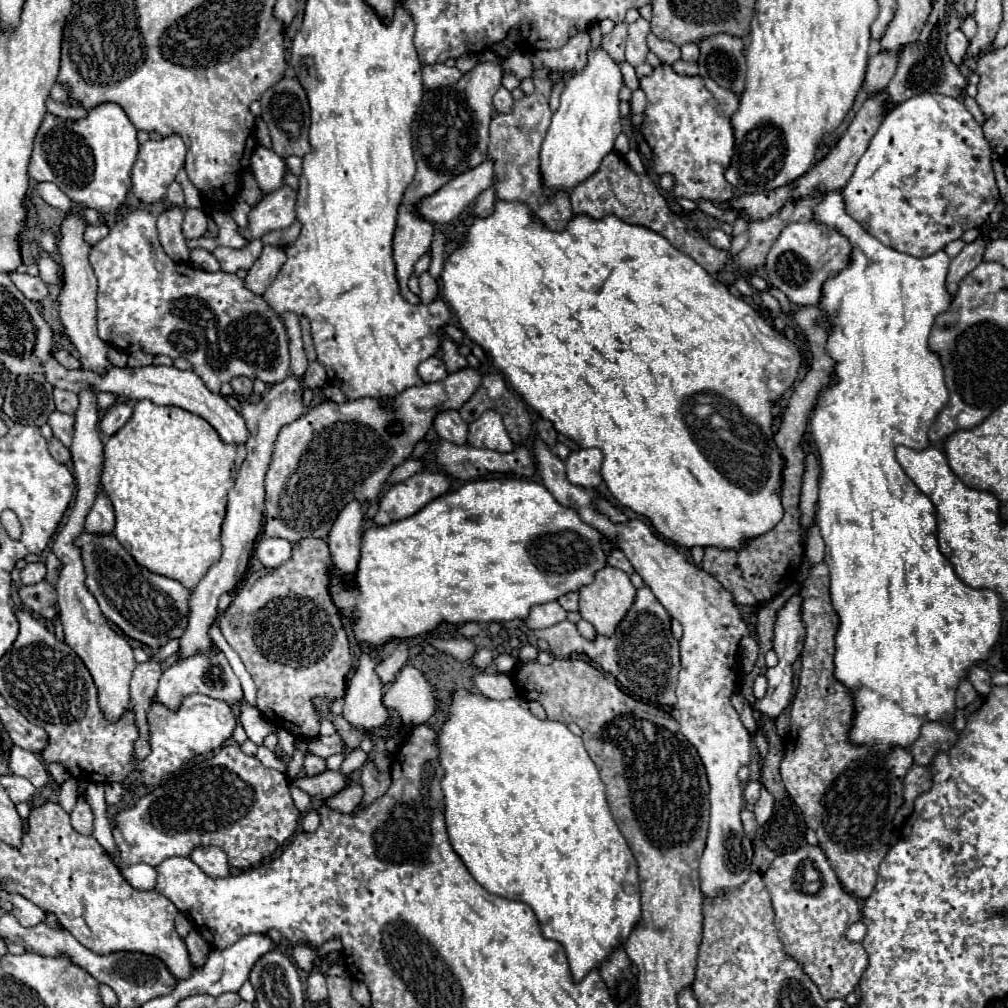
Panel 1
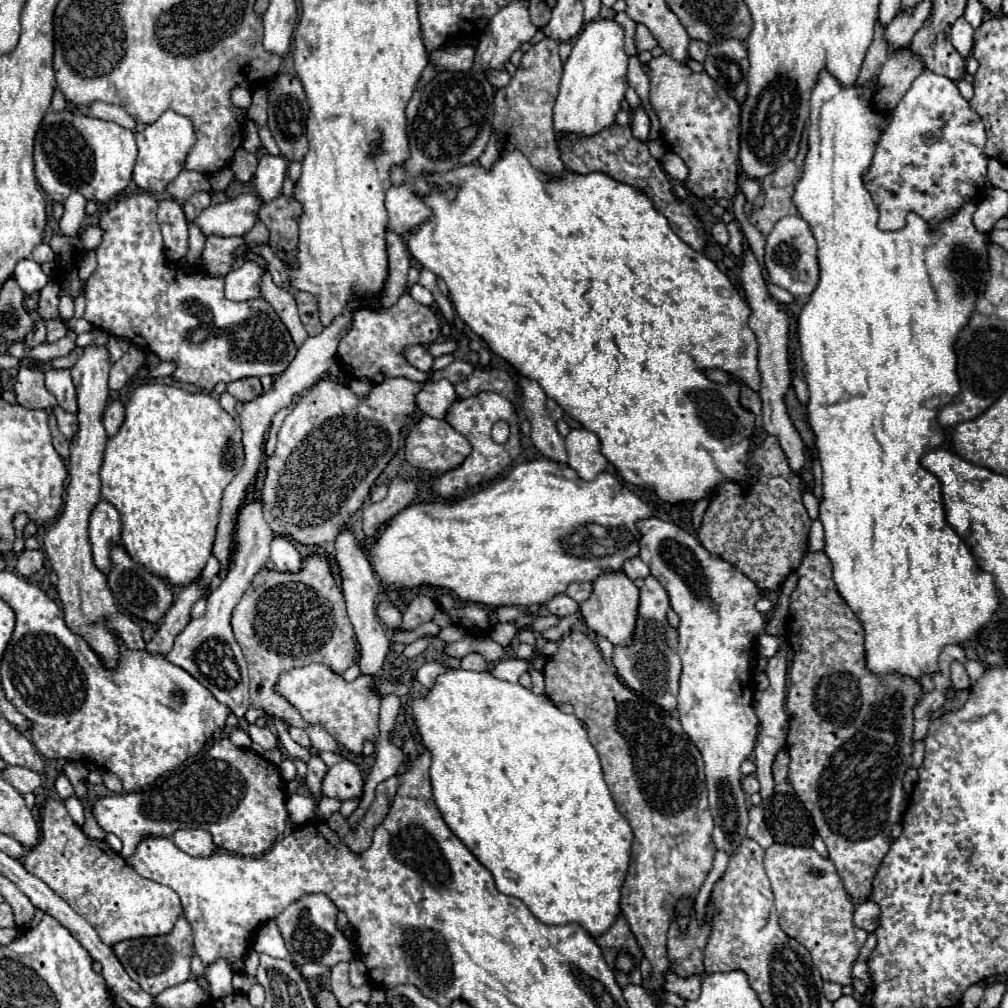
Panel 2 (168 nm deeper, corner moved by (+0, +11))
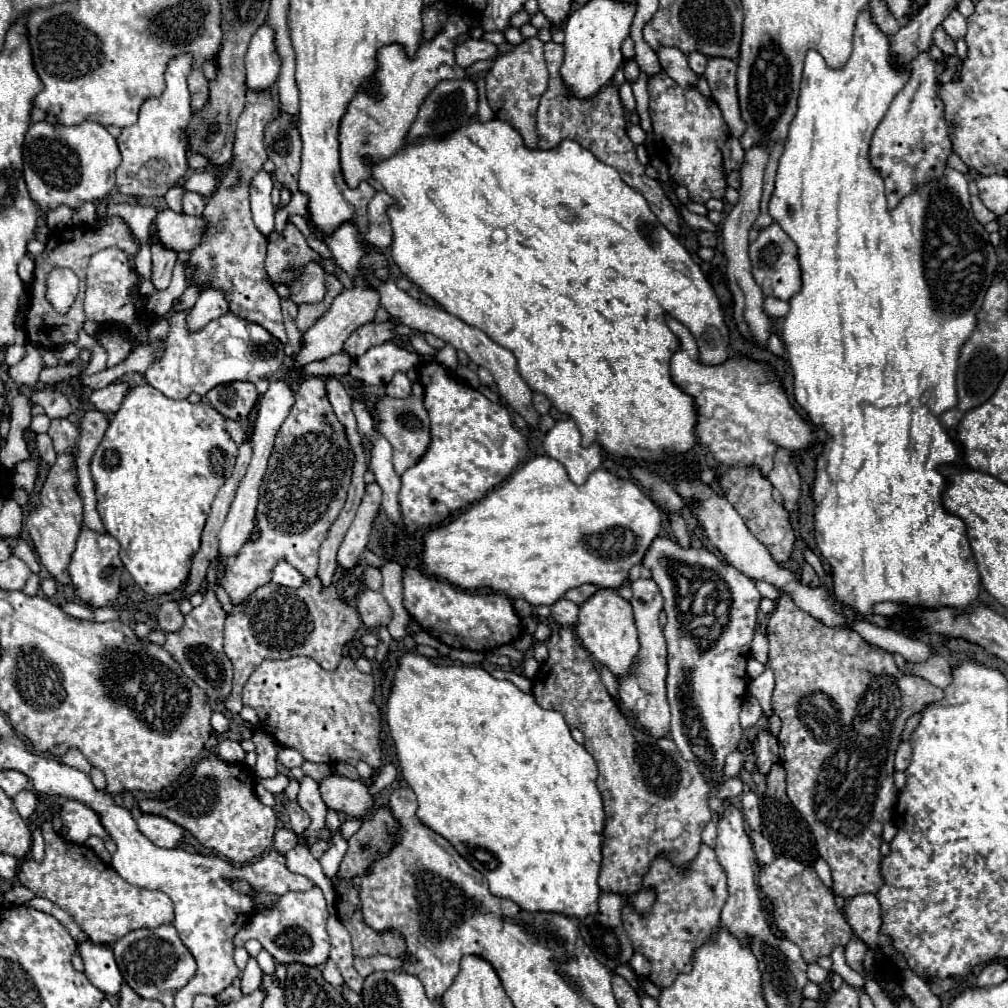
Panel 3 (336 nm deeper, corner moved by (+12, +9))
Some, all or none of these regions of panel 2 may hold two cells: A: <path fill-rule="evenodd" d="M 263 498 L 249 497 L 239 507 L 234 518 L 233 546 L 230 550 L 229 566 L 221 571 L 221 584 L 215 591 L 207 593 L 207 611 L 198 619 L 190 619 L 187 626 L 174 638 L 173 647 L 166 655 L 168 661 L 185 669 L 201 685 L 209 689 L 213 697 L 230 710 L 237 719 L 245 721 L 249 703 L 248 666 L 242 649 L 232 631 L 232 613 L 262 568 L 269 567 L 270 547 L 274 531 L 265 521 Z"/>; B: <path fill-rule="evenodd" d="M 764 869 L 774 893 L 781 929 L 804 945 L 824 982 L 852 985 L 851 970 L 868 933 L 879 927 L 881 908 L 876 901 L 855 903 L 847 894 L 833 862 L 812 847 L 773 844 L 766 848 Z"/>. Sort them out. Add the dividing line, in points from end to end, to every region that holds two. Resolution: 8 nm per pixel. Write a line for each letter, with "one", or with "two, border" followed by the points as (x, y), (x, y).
A: one
B: two, border (856, 905), (852, 914), (852, 921), (868, 932)

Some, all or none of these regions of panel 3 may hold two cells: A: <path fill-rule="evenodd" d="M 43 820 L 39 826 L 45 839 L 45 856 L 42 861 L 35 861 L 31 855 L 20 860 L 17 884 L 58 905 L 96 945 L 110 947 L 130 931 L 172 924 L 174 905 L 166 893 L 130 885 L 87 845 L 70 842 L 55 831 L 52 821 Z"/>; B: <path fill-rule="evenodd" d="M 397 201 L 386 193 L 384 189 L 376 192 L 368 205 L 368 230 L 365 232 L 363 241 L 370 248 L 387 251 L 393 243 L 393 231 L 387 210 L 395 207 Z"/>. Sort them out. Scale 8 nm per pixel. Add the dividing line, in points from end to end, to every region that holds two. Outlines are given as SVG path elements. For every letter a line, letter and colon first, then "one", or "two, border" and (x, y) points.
A: one
B: one

